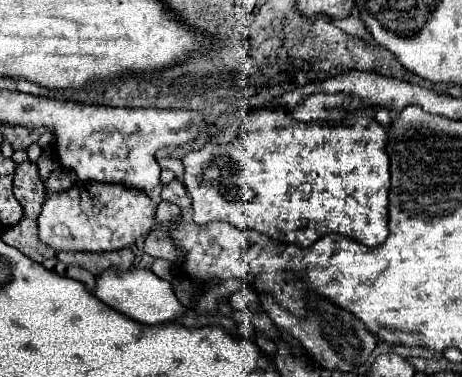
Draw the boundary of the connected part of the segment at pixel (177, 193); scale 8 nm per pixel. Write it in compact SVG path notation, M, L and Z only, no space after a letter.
M173 179L171 183L167 183L167 185L163 187L161 199L163 199L163 201L169 201L169 203L175 203L175 205L179 205L181 209L191 207L187 189L185 189L185 185L183 185L181 181L177 181L177 179Z

